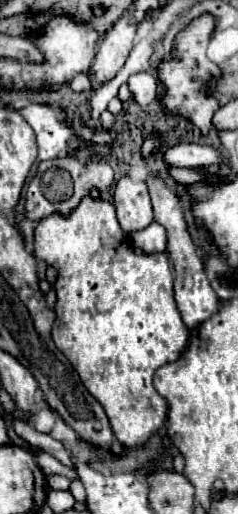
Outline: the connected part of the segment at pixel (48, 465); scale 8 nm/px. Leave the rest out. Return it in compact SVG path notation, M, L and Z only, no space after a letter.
M32 447L32 451L34 451L34 457L36 457L40 469L42 469L46 475L58 473L58 475L64 475L64 477L68 477L68 479L76 479L76 477L78 477L74 469L64 467L64 465L62 465L58 459L54 459L50 453L46 453L46 451L42 451L42 449L34 449L34 447Z

